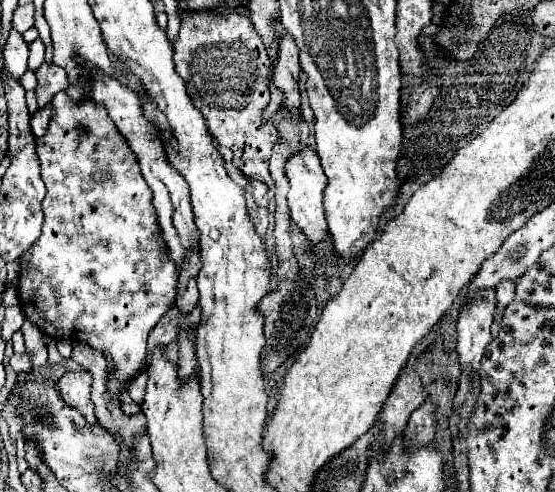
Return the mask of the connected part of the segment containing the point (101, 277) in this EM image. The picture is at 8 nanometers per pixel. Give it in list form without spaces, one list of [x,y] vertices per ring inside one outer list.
[[[64,91],[54,95],[50,105],[52,105],[54,115],[52,115],[52,121],[48,125],[48,131],[46,131],[44,137],[36,139],[36,155],[38,155],[40,167],[42,167],[42,181],[46,183],[46,197],[42,201],[44,225],[42,225],[42,235],[24,253],[24,257],[20,261],[20,289],[18,289],[18,295],[20,295],[20,301],[22,301],[24,315],[36,327],[40,327],[46,335],[50,335],[54,339],[62,339],[62,337],[70,339],[72,337],[72,341],[82,341],[86,345],[90,345],[92,349],[108,355],[108,359],[112,361],[114,367],[108,369],[106,397],[120,401],[122,393],[128,389],[128,383],[146,369],[146,339],[148,339],[148,333],[154,329],[154,325],[160,321],[160,317],[174,305],[178,269],[176,269],[176,263],[168,257],[166,241],[162,239],[162,231],[156,223],[156,211],[154,211],[154,205],[152,205],[152,191],[140,175],[136,155],[132,153],[126,139],[120,135],[116,125],[112,123],[112,119],[108,117],[108,111],[100,103],[94,103],[94,101],[72,103]]]

